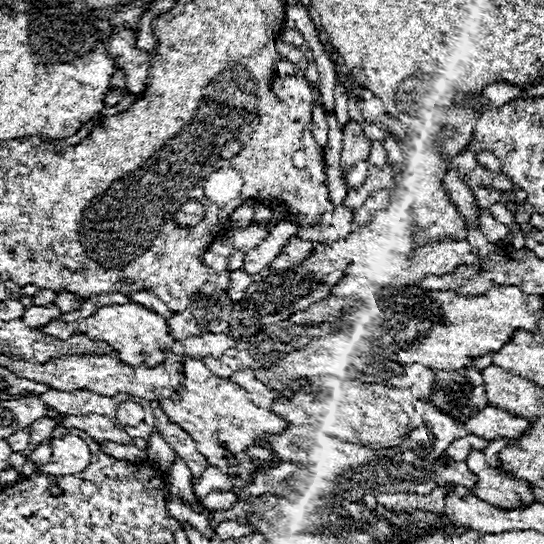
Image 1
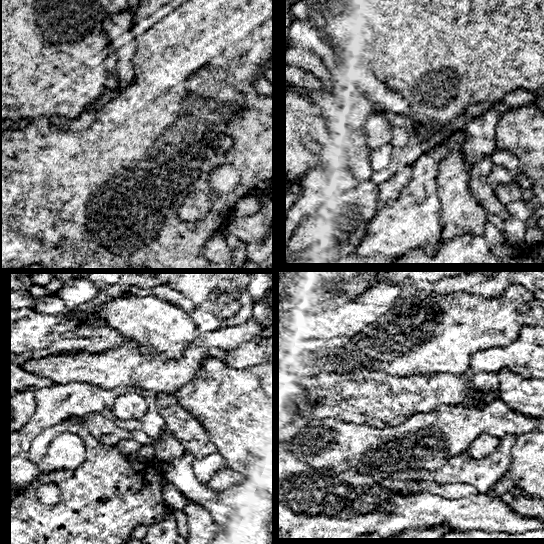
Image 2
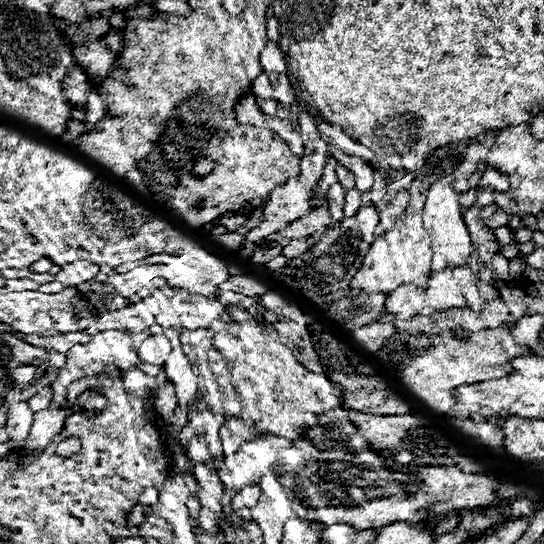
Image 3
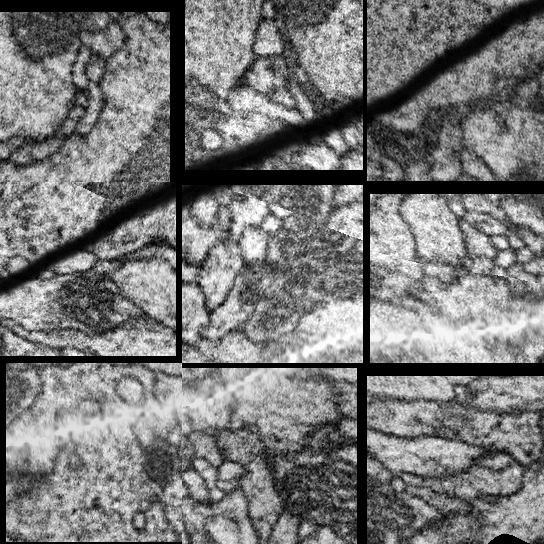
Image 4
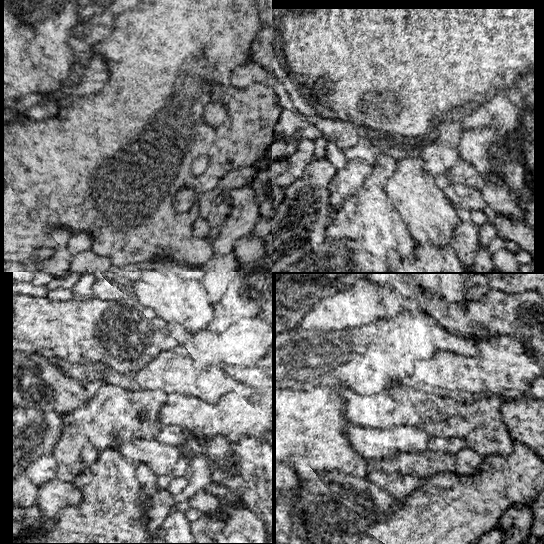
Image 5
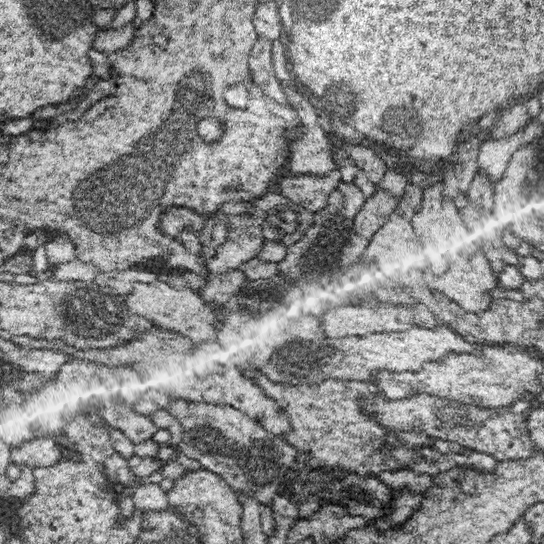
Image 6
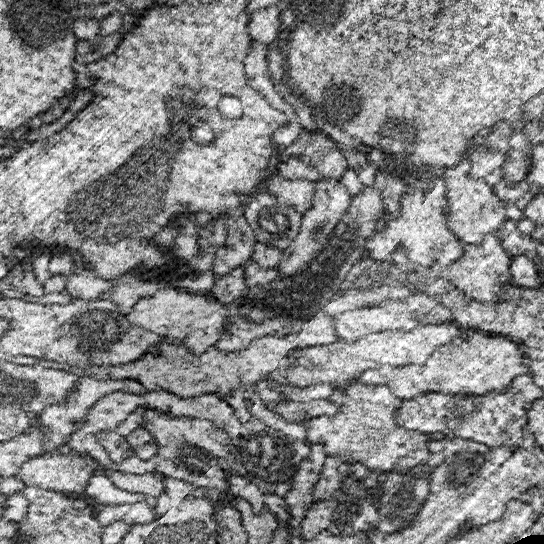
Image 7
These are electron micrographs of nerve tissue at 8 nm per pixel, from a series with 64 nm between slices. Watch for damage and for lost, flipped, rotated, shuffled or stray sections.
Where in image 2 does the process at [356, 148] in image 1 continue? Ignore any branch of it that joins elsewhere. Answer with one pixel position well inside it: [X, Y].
[378, 130]

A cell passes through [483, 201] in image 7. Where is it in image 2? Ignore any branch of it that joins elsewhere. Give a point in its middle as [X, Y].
[460, 215]

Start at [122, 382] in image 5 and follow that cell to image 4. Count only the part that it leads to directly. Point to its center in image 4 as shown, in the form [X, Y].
[143, 342]

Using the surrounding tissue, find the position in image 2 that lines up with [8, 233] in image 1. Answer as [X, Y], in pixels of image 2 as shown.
[16, 216]

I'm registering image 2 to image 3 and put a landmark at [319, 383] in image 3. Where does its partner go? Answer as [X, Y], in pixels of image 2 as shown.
[304, 392]

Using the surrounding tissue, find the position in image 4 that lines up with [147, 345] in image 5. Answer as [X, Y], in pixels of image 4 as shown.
[118, 314]

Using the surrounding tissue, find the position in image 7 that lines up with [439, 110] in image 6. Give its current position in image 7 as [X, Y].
[440, 121]

